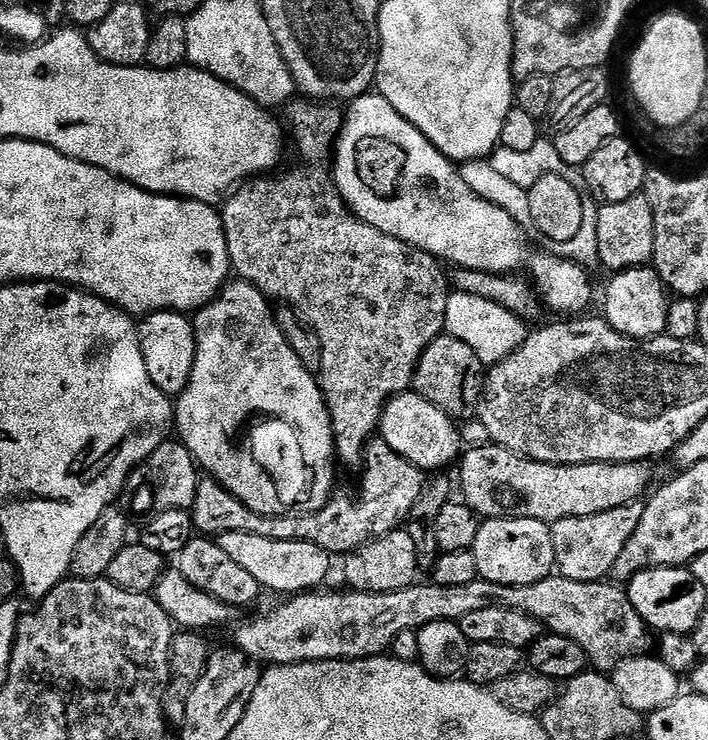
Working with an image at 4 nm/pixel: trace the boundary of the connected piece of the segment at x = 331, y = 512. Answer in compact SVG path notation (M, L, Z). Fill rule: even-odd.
M373 438L364 449L360 474L360 493L357 496L336 494L325 508L319 508L317 512L285 514L265 519L263 535L273 536L276 540L310 542L329 554L347 554L369 544L371 540L397 531L407 521L410 510L414 510L414 502L418 502L422 494L426 483L425 473L402 458L402 454L390 450L383 438Z

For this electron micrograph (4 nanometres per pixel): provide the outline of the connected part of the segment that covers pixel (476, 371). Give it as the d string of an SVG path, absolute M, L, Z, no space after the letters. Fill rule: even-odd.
M442 334L422 354L412 379L412 388L419 396L426 398L438 410L445 412L457 422L463 422L477 415L480 399L484 397L484 378L486 365L480 361L478 354L458 338Z

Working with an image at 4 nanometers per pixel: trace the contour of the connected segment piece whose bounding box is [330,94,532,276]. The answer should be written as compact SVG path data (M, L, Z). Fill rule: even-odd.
M365 94L347 105L344 128L336 139L334 163L330 168L334 187L356 219L398 238L411 248L421 248L445 265L457 264L465 272L489 272L491 276L516 274L528 264L532 252L516 225L517 217L474 194L453 161L447 160L429 140L386 98Z

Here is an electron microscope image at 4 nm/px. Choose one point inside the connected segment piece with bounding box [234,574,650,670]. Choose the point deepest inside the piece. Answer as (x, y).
(317, 625)

